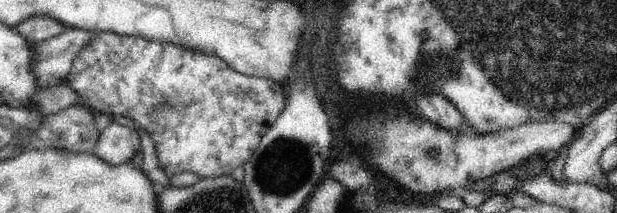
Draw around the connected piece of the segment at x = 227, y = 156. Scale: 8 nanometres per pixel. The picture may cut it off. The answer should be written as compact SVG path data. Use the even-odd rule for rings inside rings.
M97 33L74 58L64 84L79 94L83 106L139 122L153 140L159 167L169 178L188 172L196 174L199 179L231 175L235 168L244 166L251 158L265 133L281 116L287 98L284 84L241 74L222 58L173 43L119 36L117 33Z

